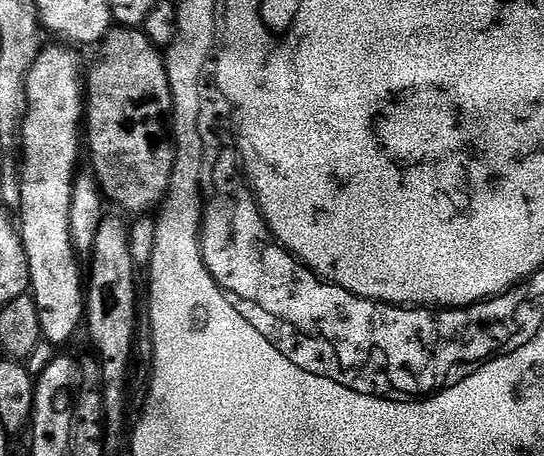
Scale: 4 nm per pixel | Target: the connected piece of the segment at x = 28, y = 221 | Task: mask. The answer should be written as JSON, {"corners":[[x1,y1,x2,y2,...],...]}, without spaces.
{"corners":[[48,47,41,48,40,54,38,55,38,59,34,63,34,67,30,71,30,75,28,76,28,114,24,117,24,123,22,126,22,172,20,174,20,207,18,210,18,216,20,216,20,223,18,221,18,234,20,237,21,243,24,245,24,254,26,255,26,259,28,260,28,284,30,286,30,295,33,299,36,300,36,305,40,308,38,311,38,323,40,324,40,335,41,338,45,342,48,341,52,345,64,345,67,343,68,340,71,339,72,336,75,335,76,332,81,332,82,326,85,324,86,321,86,285,85,282,82,280,82,273,80,277,80,273,76,270,76,260,78,260,77,254,74,252,72,248,72,236,70,235,70,199,72,198,72,183,73,180,78,172,78,166,76,166,76,156,79,153,82,153,82,69,80,73,80,61,78,58,75,57,73,50,68,47,60,47,64,49,48,49]]}

